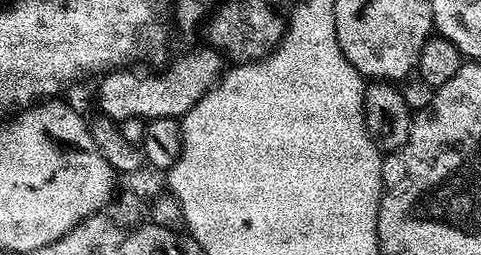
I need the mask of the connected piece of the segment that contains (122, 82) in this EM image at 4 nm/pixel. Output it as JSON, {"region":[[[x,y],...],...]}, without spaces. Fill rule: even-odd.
{"region":[[[196,48],[192,53],[179,59],[179,65],[176,66],[176,69],[172,70],[171,74],[168,74],[167,78],[155,79],[151,83],[135,81],[125,74],[109,78],[108,82],[104,84],[101,95],[103,107],[99,113],[103,115],[103,117],[111,118],[112,121],[117,124],[126,121],[128,118],[142,118],[145,120],[149,118],[183,119],[185,112],[192,108],[205,92],[212,89],[221,77],[222,69],[220,70],[220,58],[218,54],[215,49]]]}

